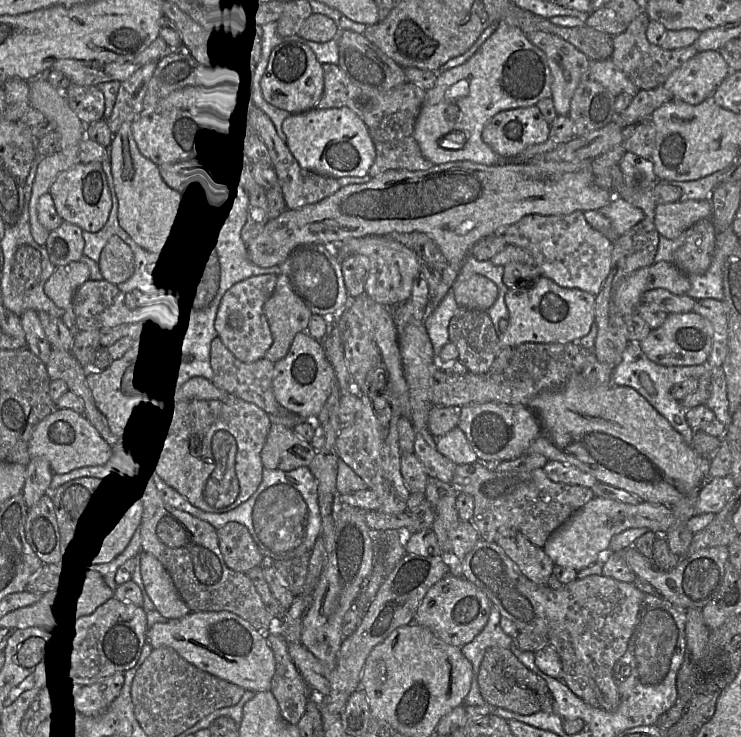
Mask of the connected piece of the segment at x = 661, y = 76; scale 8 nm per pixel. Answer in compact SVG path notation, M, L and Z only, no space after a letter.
M642 9L624 32L613 36L614 49L610 59L638 89L652 89L663 85L676 69L698 53L694 45L666 50L651 43L647 38L650 20Z

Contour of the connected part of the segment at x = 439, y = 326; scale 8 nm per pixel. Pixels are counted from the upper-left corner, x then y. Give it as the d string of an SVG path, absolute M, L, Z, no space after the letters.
M452 286L440 304L424 320L427 334L437 358L442 348L450 342L448 331L450 320L459 308Z

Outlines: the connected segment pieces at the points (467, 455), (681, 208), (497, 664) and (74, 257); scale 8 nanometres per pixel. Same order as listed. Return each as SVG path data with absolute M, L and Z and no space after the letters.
M459 428L436 438L437 450L456 465L467 465L478 462L478 457L468 442L466 435Z
M710 199L658 204L654 222L660 235L674 240L696 222L710 218L712 211Z
M497 646L485 651L477 674L477 682L486 704L520 715L539 712L548 694L551 693L546 681L521 663L511 649Z
M66 221L49 231L44 245L50 262L56 268L81 260L85 246L82 233L79 226Z

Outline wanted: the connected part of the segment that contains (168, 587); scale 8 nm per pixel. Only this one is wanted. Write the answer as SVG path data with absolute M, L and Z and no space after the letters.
M144 551L139 556L142 580L155 610L166 619L179 619L191 613L161 562Z

